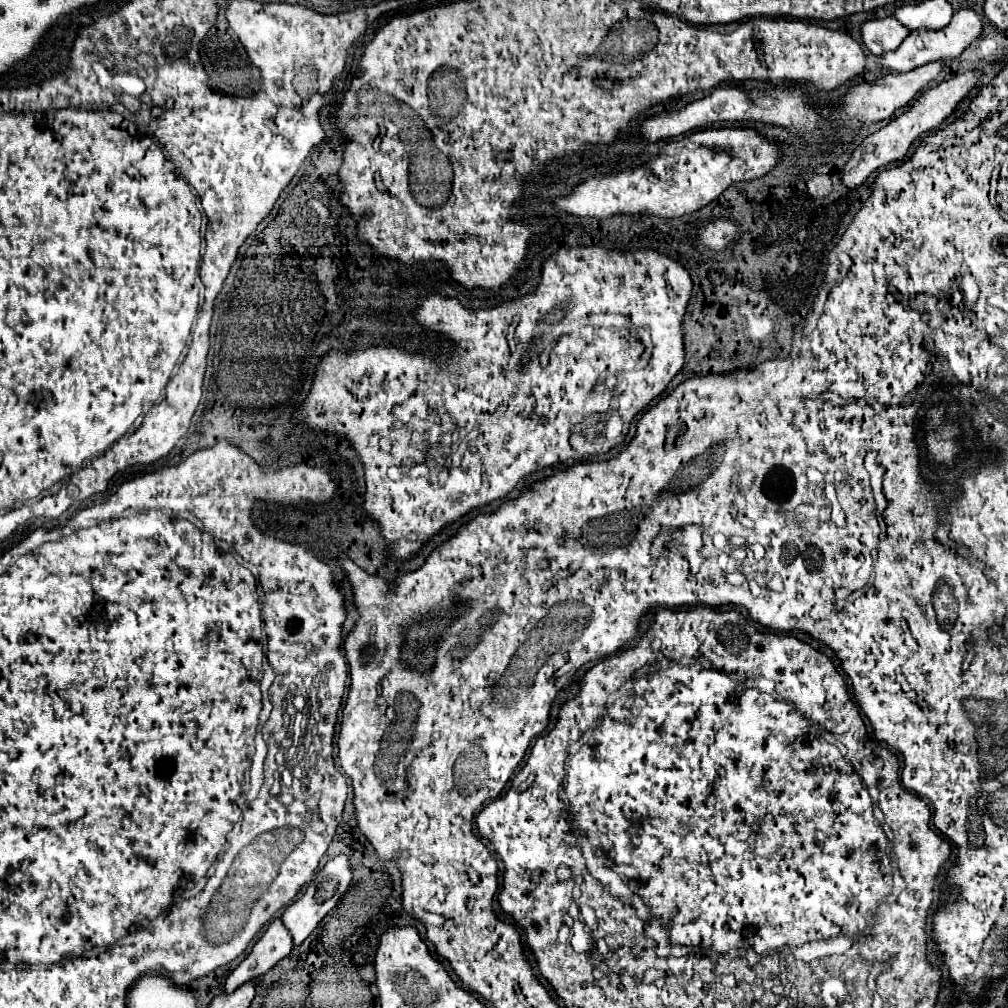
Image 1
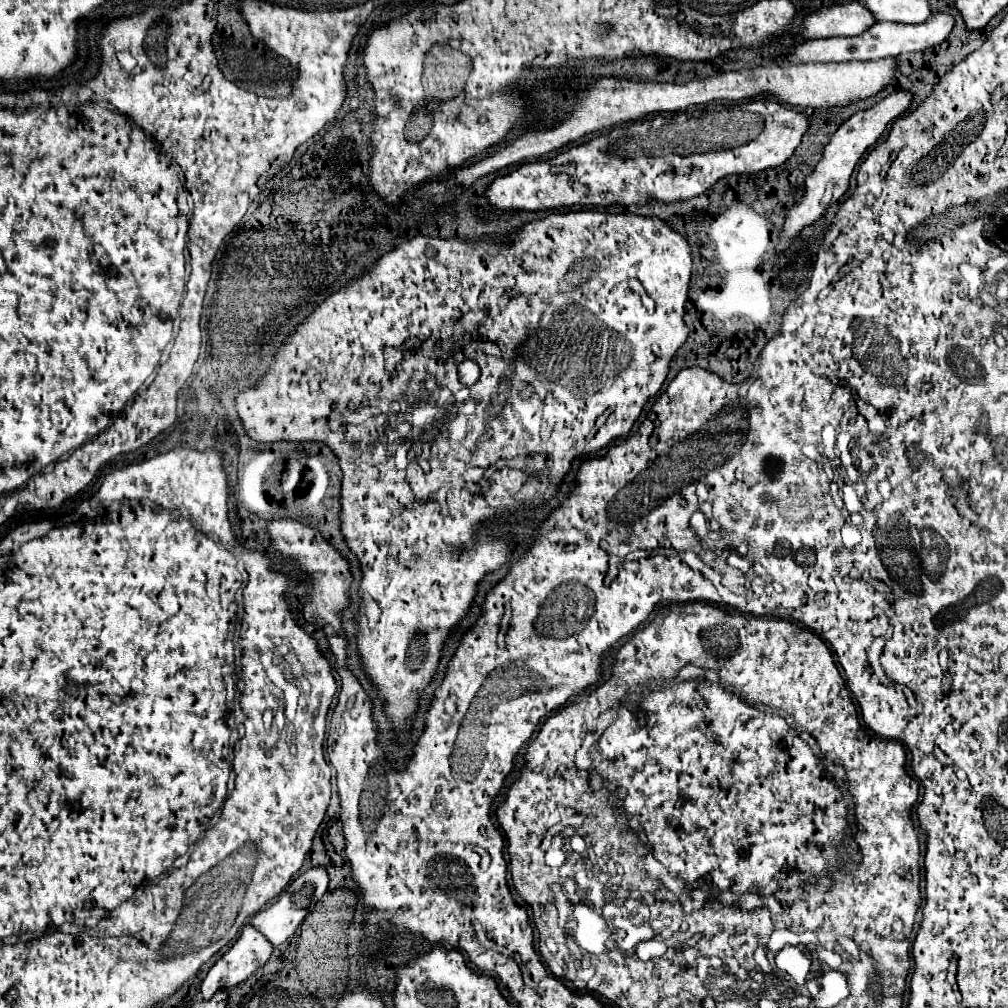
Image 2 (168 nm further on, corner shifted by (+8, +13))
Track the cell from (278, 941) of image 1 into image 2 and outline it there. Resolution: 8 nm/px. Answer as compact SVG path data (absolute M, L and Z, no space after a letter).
M248 923L242 929L240 939L208 971L200 989L202 997L210 999L216 991L234 987L248 979L268 961L272 949L274 947L270 945L270 941L258 929L254 929L254 925Z

